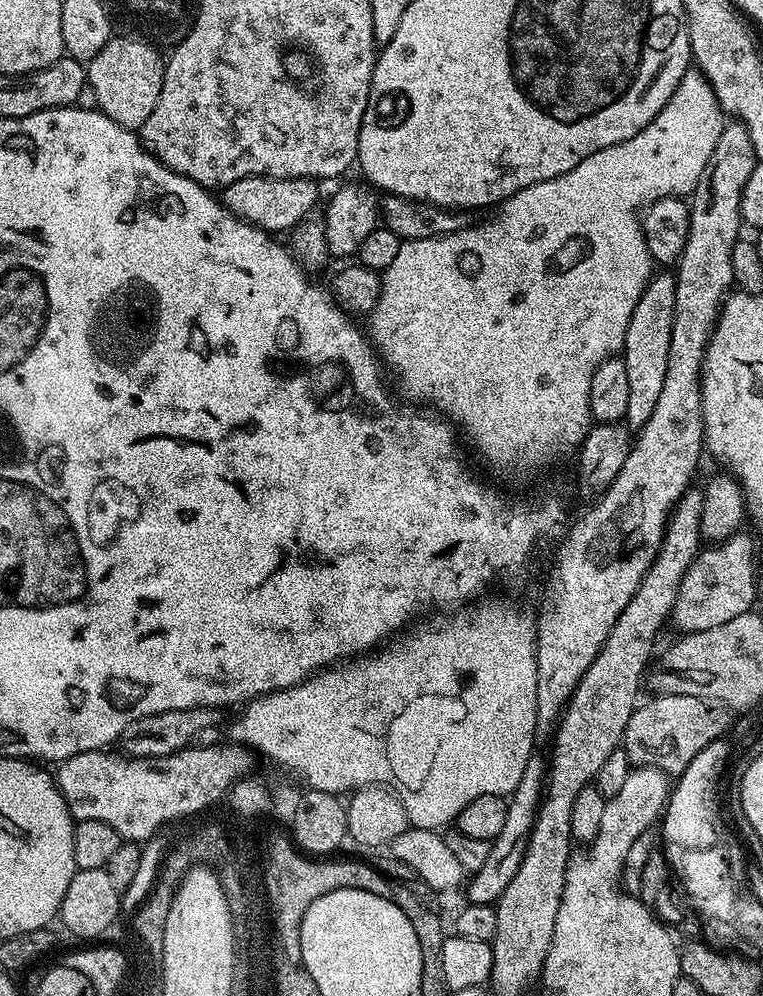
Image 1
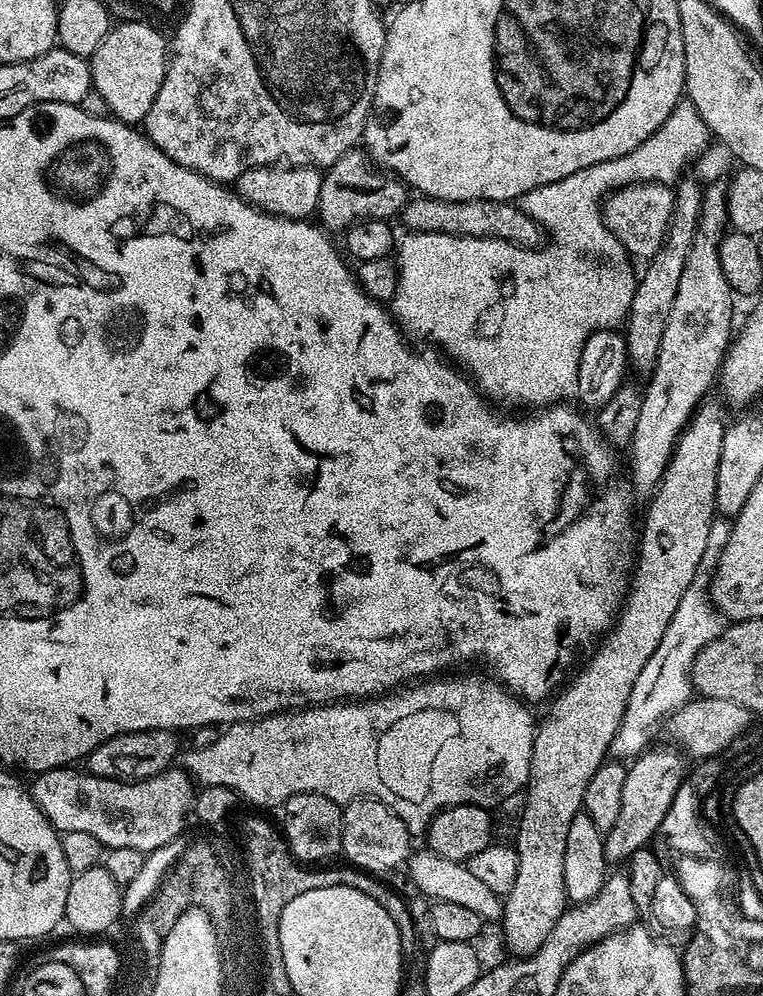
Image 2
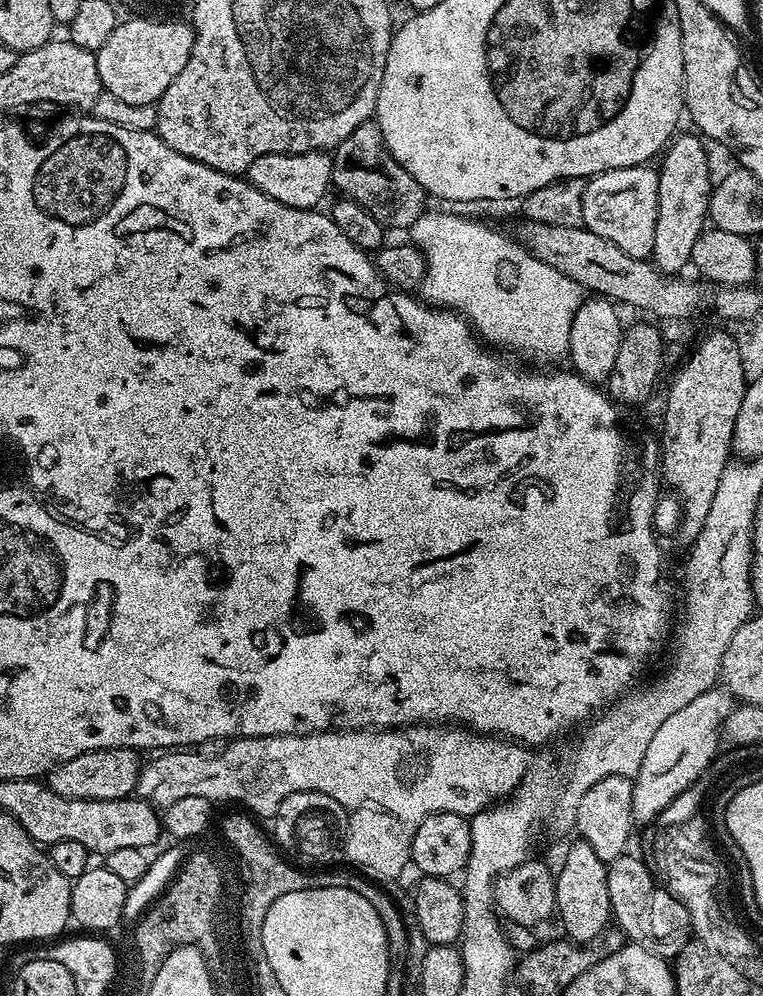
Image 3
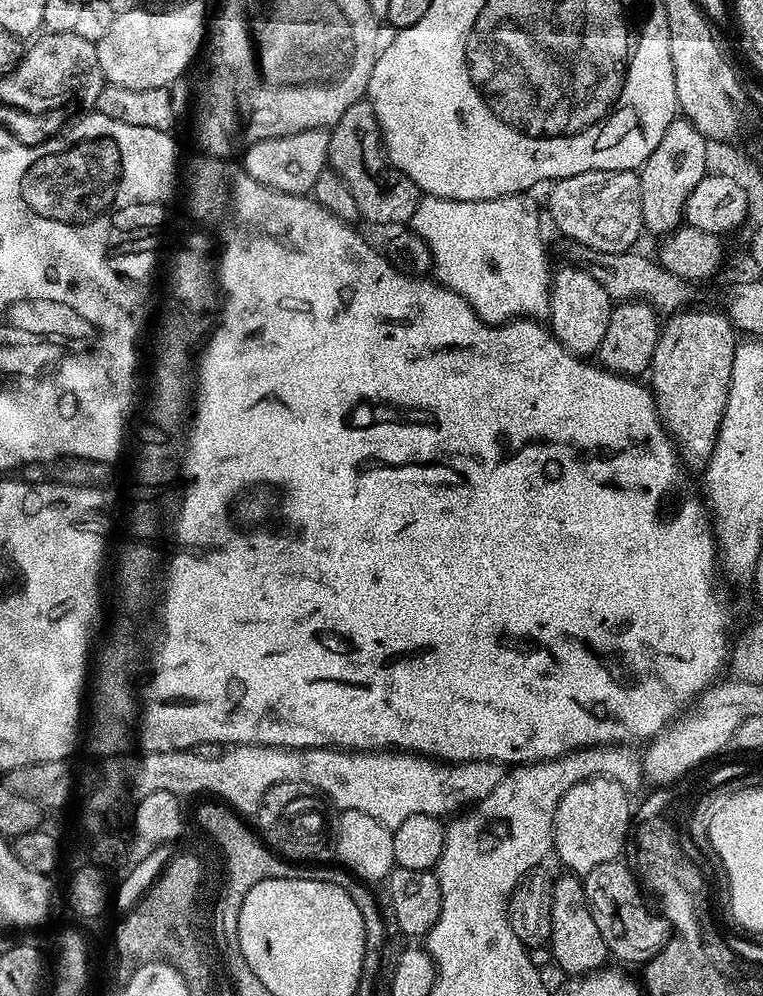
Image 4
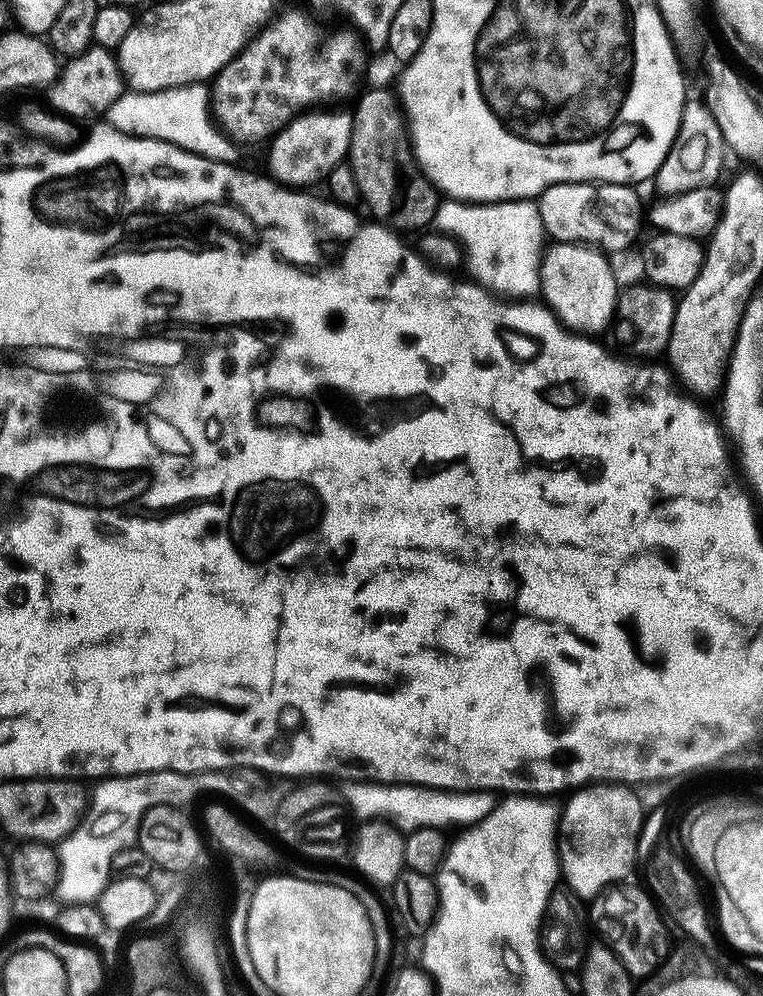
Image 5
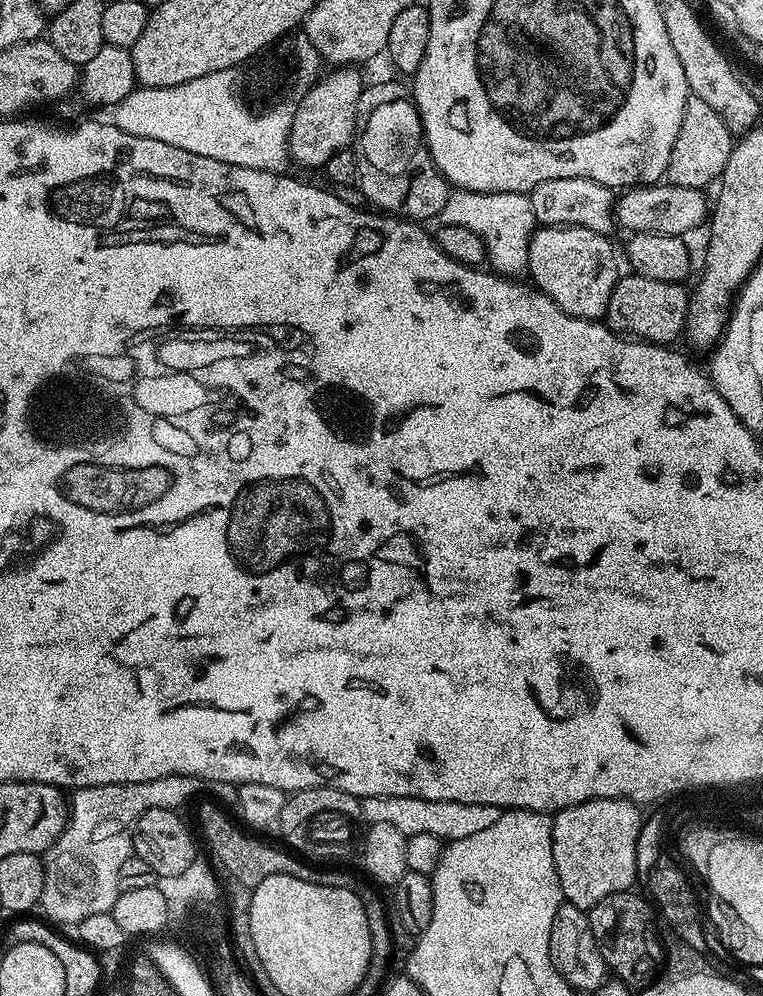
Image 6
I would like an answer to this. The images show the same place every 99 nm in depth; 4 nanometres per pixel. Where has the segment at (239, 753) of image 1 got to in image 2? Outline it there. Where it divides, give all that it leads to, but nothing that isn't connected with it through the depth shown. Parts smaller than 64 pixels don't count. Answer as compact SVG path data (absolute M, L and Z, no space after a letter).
M76 766L52 768L48 772L39 773L33 779L36 781L30 784L34 802L38 802L42 814L46 814L57 832L63 834L75 830L78 834L90 834L98 838L98 842L102 842L105 849L130 846L130 850L142 850L146 854L166 846L184 832L184 819L190 816L194 808L194 781L187 771L173 766L168 771L145 780L111 780L91 776L87 770L80 769L79 772L78 769Z

